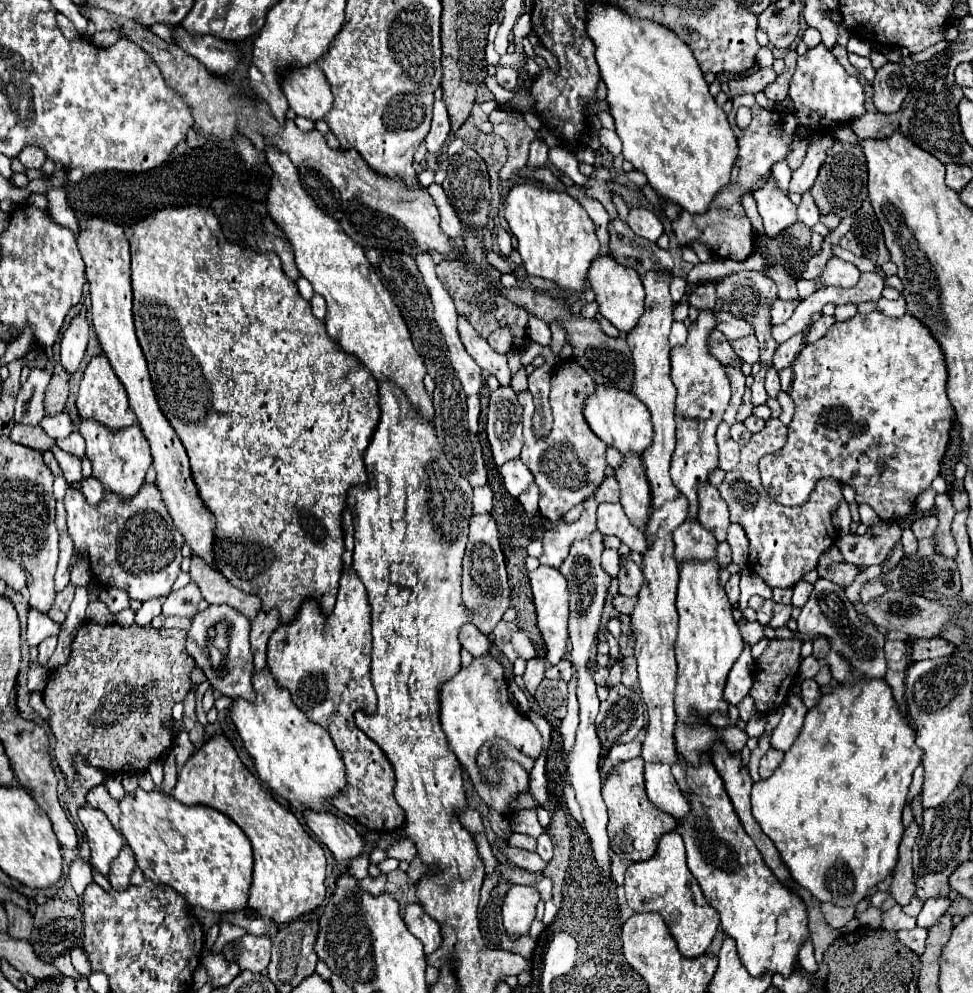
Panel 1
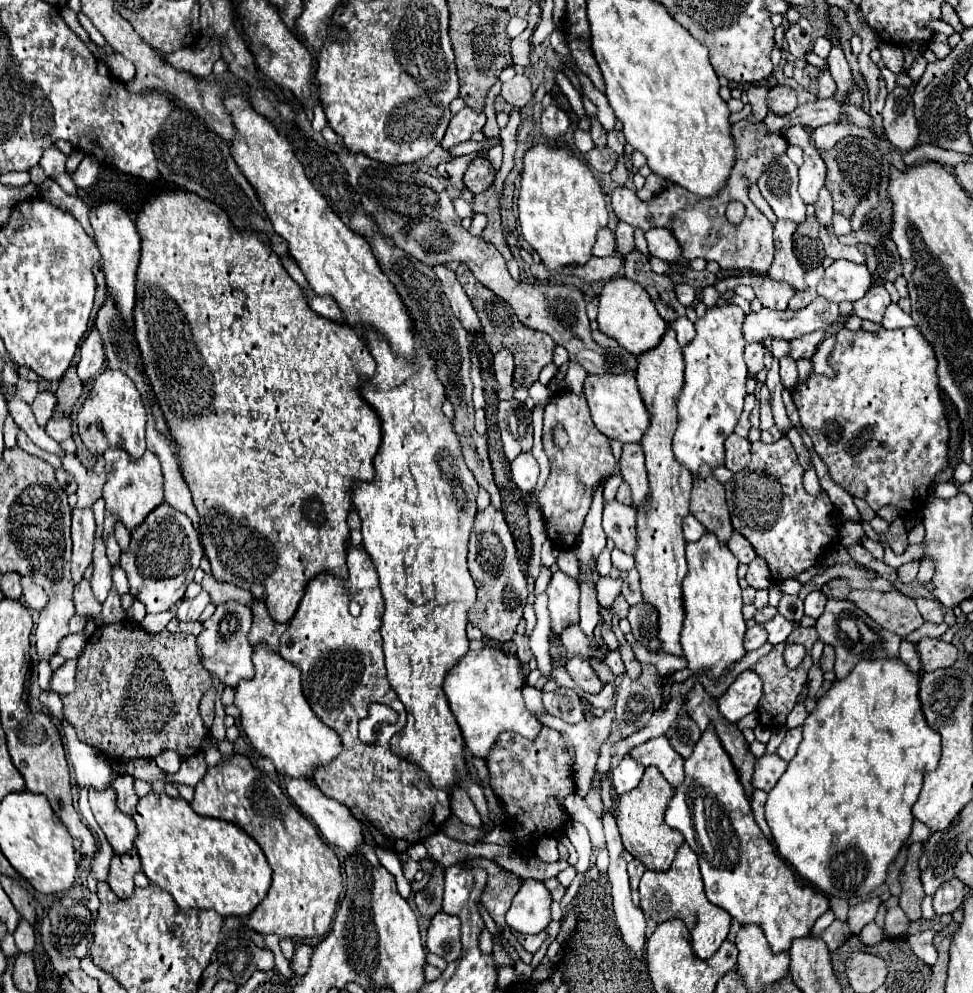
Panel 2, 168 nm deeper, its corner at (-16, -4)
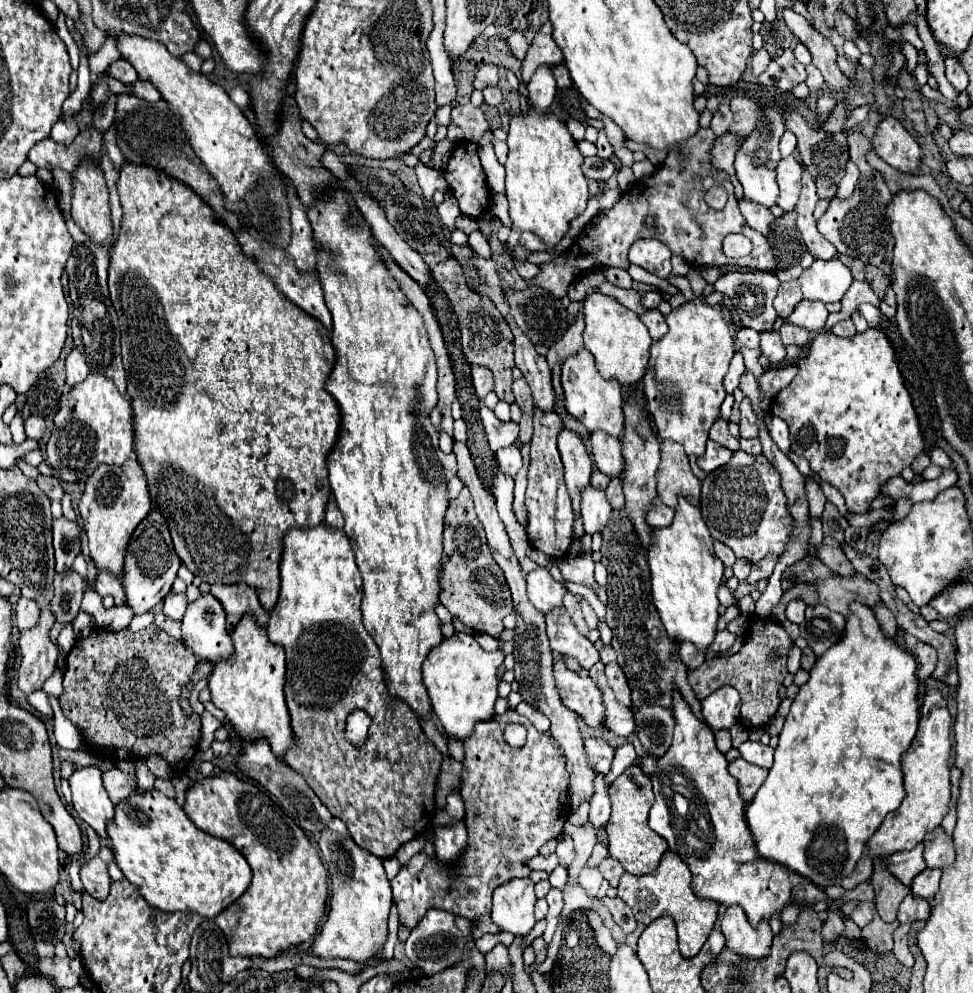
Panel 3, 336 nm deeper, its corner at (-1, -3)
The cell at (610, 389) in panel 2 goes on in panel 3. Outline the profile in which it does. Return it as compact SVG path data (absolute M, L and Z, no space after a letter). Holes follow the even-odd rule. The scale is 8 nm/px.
M583 347L577 351L577 355L571 355L563 363L563 375L561 383L565 389L565 407L567 411L581 421L589 431L603 429L605 433L613 437L621 437L623 433L623 395L621 385L617 381L605 381L599 371L595 369L593 355Z

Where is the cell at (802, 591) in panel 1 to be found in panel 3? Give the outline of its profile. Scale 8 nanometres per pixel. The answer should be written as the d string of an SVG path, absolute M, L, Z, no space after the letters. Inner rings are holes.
M795 599L795 601L791 601L789 605L787 605L787 611L785 611L785 615L787 615L787 619L791 621L791 623L801 623L803 621L803 613L805 613L805 603L801 603L799 599Z

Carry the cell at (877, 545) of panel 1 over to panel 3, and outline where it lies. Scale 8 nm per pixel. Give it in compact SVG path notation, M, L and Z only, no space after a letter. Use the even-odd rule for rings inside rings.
M819 545L815 547L815 557L825 563L833 573L837 575L843 575L843 577L849 577L855 573L853 565L849 563L849 559L843 555L841 547L827 547L827 545Z

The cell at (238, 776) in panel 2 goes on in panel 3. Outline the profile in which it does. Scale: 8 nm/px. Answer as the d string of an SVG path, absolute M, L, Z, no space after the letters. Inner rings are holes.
M225 771L193 783L187 791L187 801L183 809L199 829L235 845L235 849L245 855L253 871L253 881L249 889L213 919L229 941L229 953L249 959L275 959L281 951L287 951L293 945L301 945L317 933L327 903L327 871L319 859L317 849L309 843L295 821L281 811L281 807L269 793L265 793L257 783L241 781L233 773Z

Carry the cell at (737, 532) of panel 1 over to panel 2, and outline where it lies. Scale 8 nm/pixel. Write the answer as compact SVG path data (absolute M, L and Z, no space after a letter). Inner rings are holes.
M734 532L726 546L732 550L732 554L734 554L734 556L738 558L738 562L742 562L742 564L750 564L750 562L756 558L756 552L752 550L752 544L750 544L742 534L736 534L736 532Z

